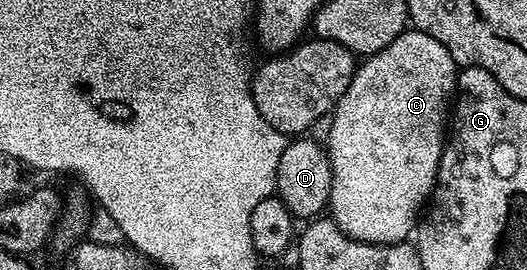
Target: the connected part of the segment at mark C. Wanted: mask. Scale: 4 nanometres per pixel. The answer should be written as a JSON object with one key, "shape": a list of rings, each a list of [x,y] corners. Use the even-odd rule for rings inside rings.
{"shape":[[[416,28],[406,29],[404,34],[400,34],[398,38],[391,40],[391,44],[387,44],[387,48],[368,55],[358,65],[357,72],[353,75],[347,92],[343,92],[343,96],[337,101],[331,115],[333,123],[329,126],[329,142],[327,141],[329,163],[333,173],[331,176],[331,196],[329,197],[327,210],[334,224],[347,237],[353,238],[356,242],[370,242],[376,246],[390,246],[396,242],[406,241],[414,233],[419,222],[419,215],[426,203],[430,201],[433,187],[437,184],[437,165],[441,162],[441,152],[445,149],[447,141],[447,106],[445,110],[445,101],[448,98],[450,101],[454,97],[458,73],[459,67],[454,62],[451,52],[447,52],[447,48],[443,44],[439,44],[439,40],[435,40],[435,36],[427,36],[427,32]]]}

